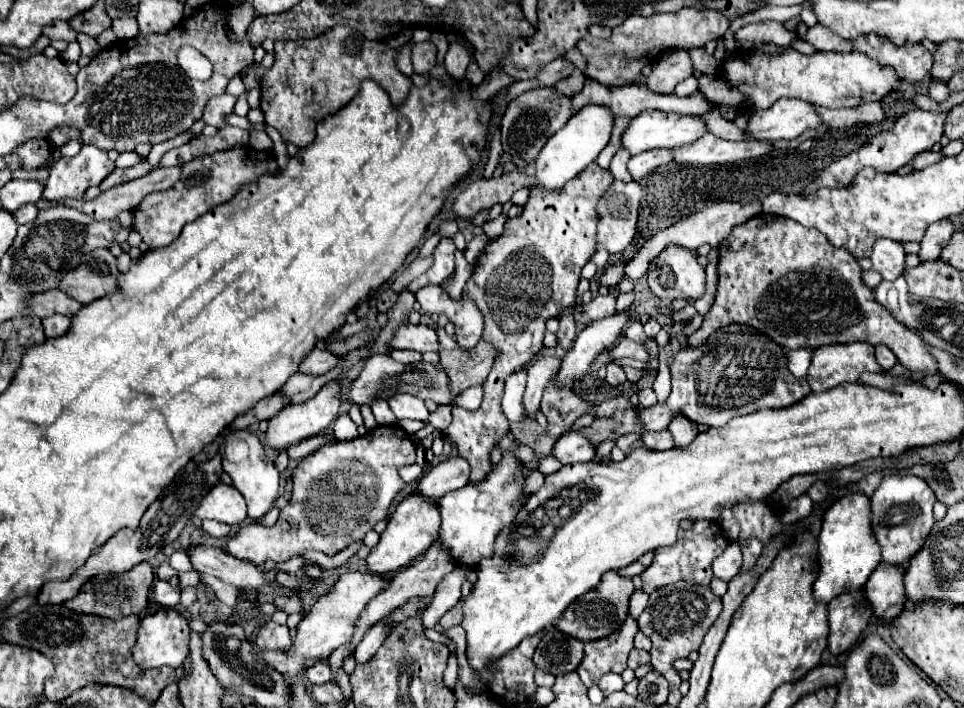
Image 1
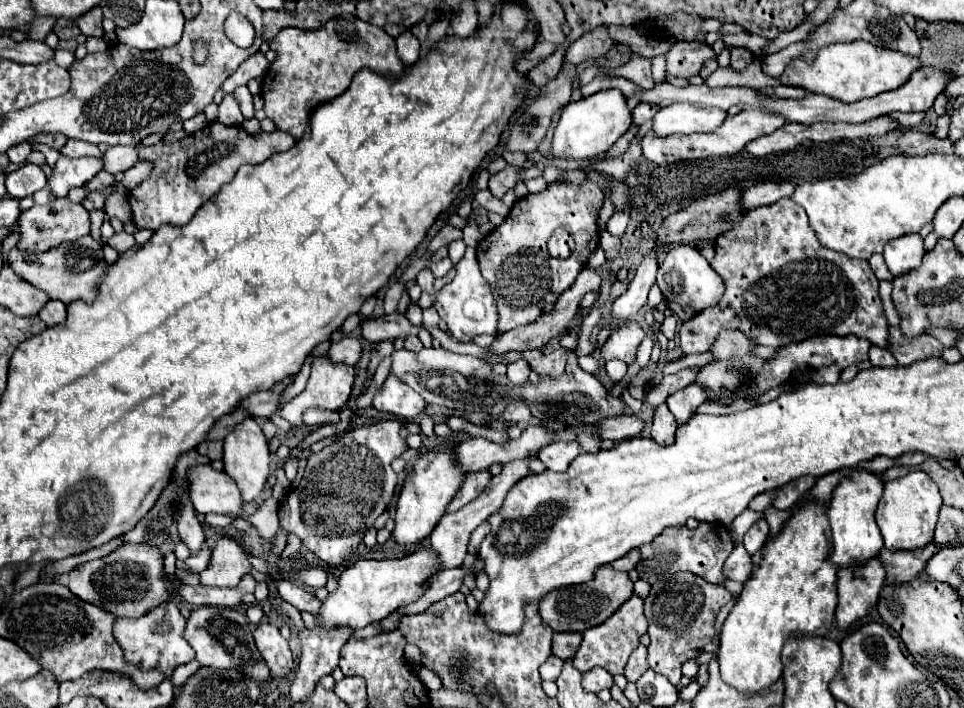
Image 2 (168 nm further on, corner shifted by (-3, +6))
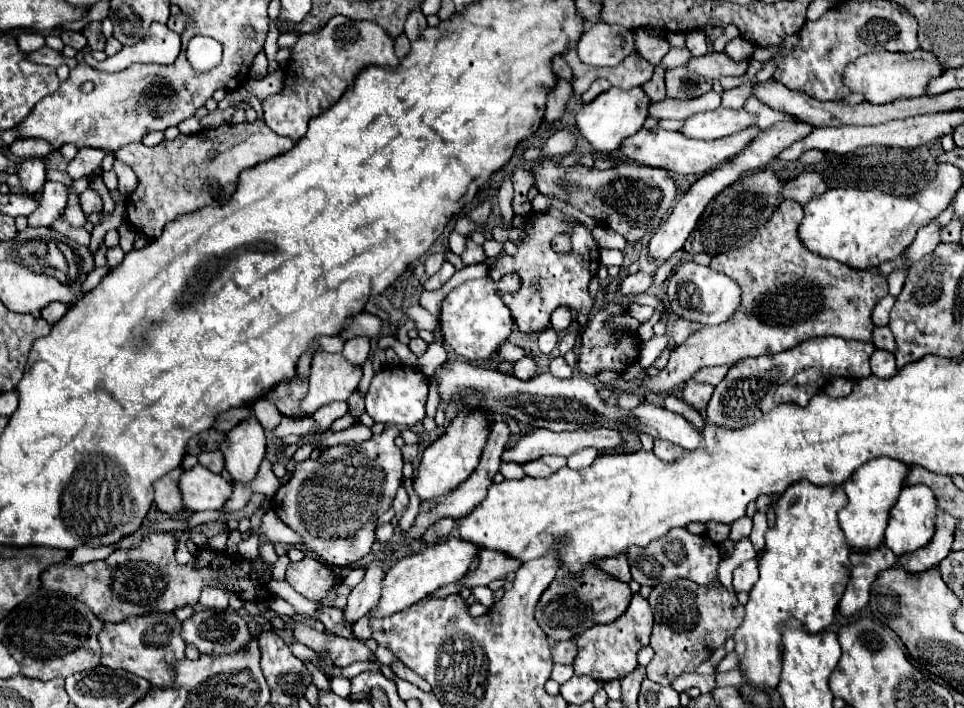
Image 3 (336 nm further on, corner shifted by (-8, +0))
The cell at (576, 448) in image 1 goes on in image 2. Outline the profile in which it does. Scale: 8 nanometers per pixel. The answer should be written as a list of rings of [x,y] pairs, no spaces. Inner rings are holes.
[[[555,442],[545,446],[543,450],[539,450],[537,458],[545,464],[545,468],[553,470],[553,472],[565,472],[567,466],[571,464],[571,460],[575,456],[579,456],[581,448],[577,442]]]

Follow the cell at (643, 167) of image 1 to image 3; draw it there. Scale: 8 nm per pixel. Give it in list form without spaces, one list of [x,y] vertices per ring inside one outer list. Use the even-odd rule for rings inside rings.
[[[748,126],[736,134],[730,134],[726,138],[718,138],[712,142],[704,140],[692,140],[682,136],[680,132],[666,132],[666,130],[640,130],[634,136],[626,138],[620,150],[624,152],[626,158],[642,164],[642,166],[652,166],[652,168],[664,168],[672,170],[678,174],[706,174],[720,164],[726,164],[730,158],[734,158],[738,152],[742,152],[762,130],[758,126]]]

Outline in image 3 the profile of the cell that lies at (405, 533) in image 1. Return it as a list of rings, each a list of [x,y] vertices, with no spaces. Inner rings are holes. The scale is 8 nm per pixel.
[[[460,412],[446,432],[432,442],[420,460],[418,474],[414,478],[414,492],[420,500],[434,500],[438,496],[446,496],[454,488],[458,488],[478,466],[480,454],[484,448],[484,436],[488,436],[488,420],[482,412]]]

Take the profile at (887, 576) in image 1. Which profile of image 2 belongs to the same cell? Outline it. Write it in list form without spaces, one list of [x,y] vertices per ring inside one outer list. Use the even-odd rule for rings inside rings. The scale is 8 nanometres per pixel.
[[[933,542],[931,546],[923,546],[919,550],[907,550],[907,552],[893,552],[883,548],[879,552],[879,558],[883,560],[883,566],[887,570],[887,582],[895,584],[895,582],[909,582],[917,578],[935,552],[937,548]]]

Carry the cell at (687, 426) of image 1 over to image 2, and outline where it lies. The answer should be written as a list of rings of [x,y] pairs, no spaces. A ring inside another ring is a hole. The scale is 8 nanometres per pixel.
[[[691,384],[691,386],[671,394],[667,398],[667,406],[669,406],[671,414],[675,416],[675,420],[679,424],[685,424],[695,414],[697,406],[707,400],[709,400],[707,390],[703,390],[703,386],[699,386],[699,384]]]

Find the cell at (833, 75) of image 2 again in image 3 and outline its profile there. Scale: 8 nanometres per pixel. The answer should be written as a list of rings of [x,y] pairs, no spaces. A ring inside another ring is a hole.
[[[916,50],[912,54],[892,54],[892,52],[878,52],[878,54],[864,54],[850,62],[844,68],[844,84],[866,98],[870,104],[888,104],[902,98],[916,98],[924,94],[924,88],[932,76],[938,76],[942,68],[936,64],[936,56],[924,50]]]

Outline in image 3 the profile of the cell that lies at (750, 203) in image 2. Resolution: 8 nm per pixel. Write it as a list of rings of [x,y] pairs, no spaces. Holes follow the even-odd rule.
[[[804,172],[798,178],[784,182],[782,192],[780,192],[780,200],[794,200],[800,206],[806,206],[808,200],[822,194],[826,188],[828,188],[828,184],[822,180],[820,174]]]

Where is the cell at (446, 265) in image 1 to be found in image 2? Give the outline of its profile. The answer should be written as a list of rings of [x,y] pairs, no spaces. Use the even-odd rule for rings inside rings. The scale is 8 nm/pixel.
[[[441,258],[441,260],[435,260],[435,262],[431,264],[431,270],[433,270],[433,276],[435,276],[435,278],[443,278],[451,268],[453,268],[451,258]]]

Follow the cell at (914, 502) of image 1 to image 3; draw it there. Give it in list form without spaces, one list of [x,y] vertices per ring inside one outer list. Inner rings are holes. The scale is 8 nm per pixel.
[[[914,484],[914,486],[902,488],[902,492],[898,496],[898,502],[890,510],[890,520],[888,520],[884,544],[896,556],[902,556],[902,554],[908,554],[908,552],[916,552],[918,548],[924,548],[936,532],[936,514],[938,514],[938,500],[926,484]]]

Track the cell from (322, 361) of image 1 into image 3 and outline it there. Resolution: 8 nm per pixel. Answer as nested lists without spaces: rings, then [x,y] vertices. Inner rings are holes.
[[[360,336],[360,338],[352,338],[352,340],[346,342],[342,356],[344,356],[350,364],[362,366],[362,364],[366,362],[366,358],[370,356],[370,350],[372,350],[370,340],[364,340],[364,336]]]

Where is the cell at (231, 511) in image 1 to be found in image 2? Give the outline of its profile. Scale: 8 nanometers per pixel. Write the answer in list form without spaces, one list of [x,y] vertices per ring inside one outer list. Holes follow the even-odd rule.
[[[195,466],[189,474],[191,482],[191,502],[199,514],[235,514],[243,516],[243,502],[239,488],[233,478],[229,478],[225,472],[213,470],[207,466]]]

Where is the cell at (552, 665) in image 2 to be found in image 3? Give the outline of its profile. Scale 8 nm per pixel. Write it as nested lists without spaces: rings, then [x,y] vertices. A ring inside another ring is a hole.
[[[556,664],[556,666],[552,668],[552,680],[556,680],[558,684],[564,684],[566,680],[570,680],[572,674],[574,674],[572,666],[560,666],[560,664]]]

